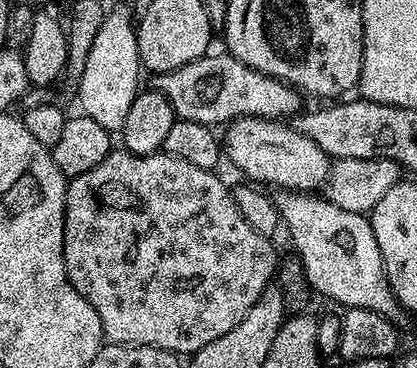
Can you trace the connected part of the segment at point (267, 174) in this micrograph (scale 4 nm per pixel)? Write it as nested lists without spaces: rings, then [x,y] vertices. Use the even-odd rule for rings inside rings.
[[[237,118],[228,123],[226,130],[229,131],[226,132],[225,138],[223,134],[223,152],[227,162],[245,177],[242,179],[253,184],[264,184],[266,187],[281,186],[277,188],[285,192],[317,192],[324,187],[331,165],[329,154],[323,152],[323,148],[319,148],[315,140],[303,136],[303,132],[299,132],[292,124],[272,118]]]

